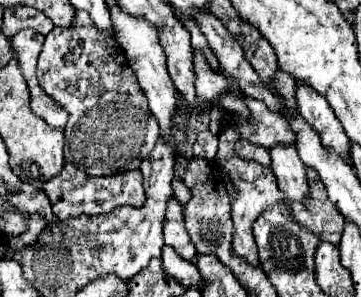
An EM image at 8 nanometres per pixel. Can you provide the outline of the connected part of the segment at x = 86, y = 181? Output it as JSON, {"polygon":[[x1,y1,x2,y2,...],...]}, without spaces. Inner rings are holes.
{"polygon":[[65,163,63,171,51,181,47,181,47,185,43,185,43,191,49,195,53,203,53,213,63,221,71,217,79,217,81,213,99,215,99,213,109,213,121,205,141,207,145,203,141,171,127,171,111,177,91,177,85,171,75,169,71,163]]}

